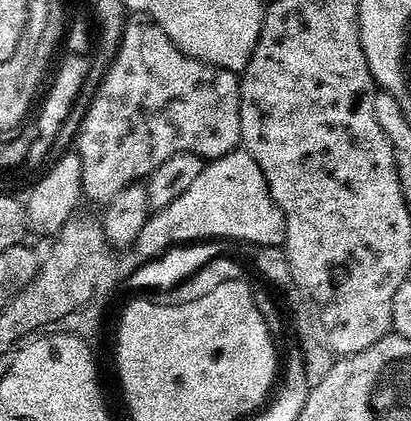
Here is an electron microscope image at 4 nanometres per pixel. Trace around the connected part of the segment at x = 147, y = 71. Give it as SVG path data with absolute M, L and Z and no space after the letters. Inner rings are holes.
M146 18L135 20L135 24L123 27L114 59L109 61L76 141L82 191L87 201L98 206L112 202L130 184L145 181L160 162L176 154L189 152L209 162L235 151L242 143L239 77L203 60L193 60L174 45L159 24Z

